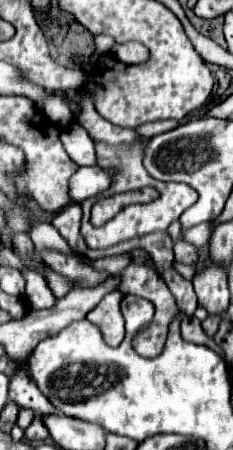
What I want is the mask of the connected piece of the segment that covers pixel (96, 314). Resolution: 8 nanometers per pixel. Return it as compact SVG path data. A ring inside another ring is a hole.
M119 291L111 292L88 313L88 321L102 331L104 341L112 347L124 339L124 317L120 308L122 299Z

